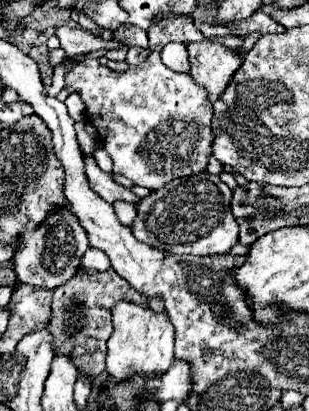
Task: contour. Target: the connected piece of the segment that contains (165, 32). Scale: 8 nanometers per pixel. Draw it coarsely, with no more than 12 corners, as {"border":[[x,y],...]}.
{"border":[[186,16],[166,18],[148,30],[150,50],[168,42],[202,42]]}

